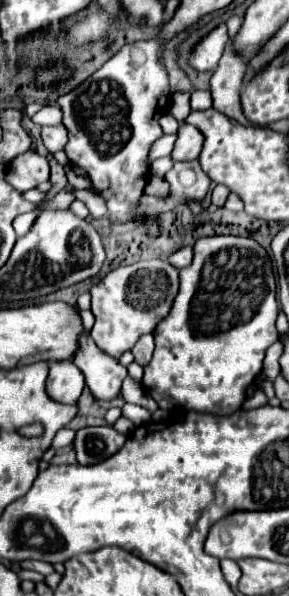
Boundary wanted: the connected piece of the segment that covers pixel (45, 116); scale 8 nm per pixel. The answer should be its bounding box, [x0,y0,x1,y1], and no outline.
[34,104,62,126]

